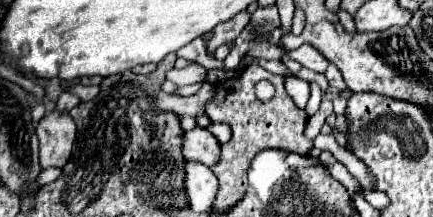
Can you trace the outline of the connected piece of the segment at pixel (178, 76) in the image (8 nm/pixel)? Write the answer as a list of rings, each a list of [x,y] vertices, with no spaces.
[[[197,63],[182,69],[173,68],[172,71],[168,71],[166,79],[176,83],[178,87],[192,85],[192,83],[202,83],[202,81],[206,81],[206,69]]]

